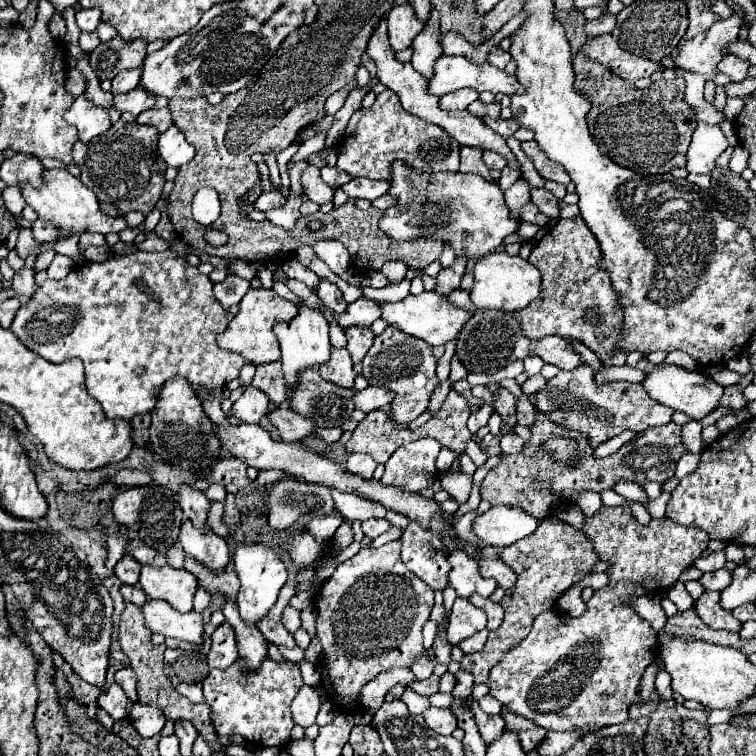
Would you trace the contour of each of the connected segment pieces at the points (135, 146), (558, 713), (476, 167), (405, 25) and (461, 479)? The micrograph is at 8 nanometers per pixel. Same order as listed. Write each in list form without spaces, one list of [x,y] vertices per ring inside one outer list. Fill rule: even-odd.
[[[118,119],[108,133],[102,133],[88,143],[76,141],[72,155],[82,171],[82,183],[88,183],[100,201],[114,203],[122,215],[130,211],[142,211],[148,215],[162,195],[164,173],[168,169],[160,153],[156,153],[158,135],[160,133],[152,125],[140,125],[136,121],[124,123]]]
[[[620,505],[620,507],[602,507],[596,515],[584,519],[582,531],[584,531],[586,537],[592,541],[592,547],[596,549],[596,555],[600,557],[600,561],[610,563],[610,569],[606,571],[606,575],[608,575],[606,587],[594,591],[592,599],[586,603],[586,611],[579,617],[571,617],[566,613],[556,611],[556,609],[550,609],[550,611],[538,615],[536,621],[534,621],[532,631],[528,633],[528,637],[526,637],[518,647],[510,649],[510,651],[504,655],[504,659],[500,661],[500,665],[496,665],[496,669],[490,671],[490,677],[488,677],[488,681],[486,681],[488,687],[490,687],[490,695],[492,695],[492,697],[496,697],[502,705],[506,705],[512,713],[518,713],[518,715],[522,715],[524,719],[530,719],[532,723],[544,727],[546,731],[572,731],[572,729],[580,729],[580,731],[584,731],[584,733],[590,733],[590,731],[598,731],[598,729],[602,729],[602,727],[614,725],[614,723],[624,723],[624,721],[628,719],[628,709],[630,709],[630,705],[634,705],[634,701],[640,699],[640,697],[638,697],[638,687],[640,687],[642,673],[644,673],[644,669],[656,659],[656,653],[658,653],[658,637],[656,637],[656,631],[650,627],[650,623],[644,621],[644,619],[626,603],[626,599],[630,599],[632,595],[638,595],[638,597],[640,597],[640,595],[646,595],[646,593],[652,593],[652,591],[662,591],[662,589],[672,587],[672,585],[678,581],[680,573],[682,573],[686,567],[690,567],[690,565],[702,555],[702,551],[704,551],[704,549],[708,547],[708,543],[710,543],[708,535],[704,535],[702,529],[682,527],[682,525],[678,525],[676,521],[666,519],[666,517],[664,517],[664,519],[654,519],[654,517],[652,517],[652,521],[650,521],[648,525],[642,525],[642,523],[636,521],[634,513],[632,513],[630,507],[626,507],[626,505]]]
[[[462,147],[462,151],[460,151],[460,173],[476,173],[476,175],[488,179],[488,181],[494,181],[490,177],[488,167],[482,161],[482,151],[480,149]]]
[[[410,3],[396,5],[388,13],[388,35],[394,51],[402,51],[412,45],[414,37],[424,29],[424,23],[416,17],[416,11]]]
[[[444,473],[442,475],[442,487],[458,501],[458,505],[464,505],[470,497],[472,489],[472,477],[466,473]]]

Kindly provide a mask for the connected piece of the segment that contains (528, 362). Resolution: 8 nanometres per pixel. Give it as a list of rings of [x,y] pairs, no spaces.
[[[528,355],[528,357],[524,357],[524,367],[526,367],[528,375],[538,375],[542,369],[542,359],[536,355]]]

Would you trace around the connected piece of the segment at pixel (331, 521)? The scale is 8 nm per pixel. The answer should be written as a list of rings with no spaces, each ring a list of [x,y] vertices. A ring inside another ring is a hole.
[[[341,516],[315,517],[308,523],[306,529],[310,529],[318,543],[324,544],[331,539],[343,520]]]

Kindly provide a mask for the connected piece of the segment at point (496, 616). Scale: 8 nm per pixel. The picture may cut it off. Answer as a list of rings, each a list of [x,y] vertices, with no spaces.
[[[472,595],[470,603],[476,605],[476,607],[480,607],[480,609],[484,609],[484,613],[488,615],[488,625],[486,625],[488,631],[494,631],[494,629],[500,627],[502,619],[504,619],[504,609],[498,603],[492,603],[490,599],[480,597],[480,595]]]

